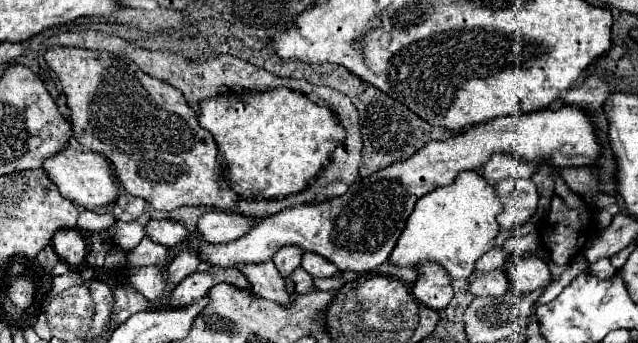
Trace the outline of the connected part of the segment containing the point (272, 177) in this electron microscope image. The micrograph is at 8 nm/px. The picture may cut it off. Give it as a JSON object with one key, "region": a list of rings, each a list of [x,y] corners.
{"region":[[[286,87],[266,91],[230,91],[228,95],[208,97],[200,101],[198,121],[212,133],[226,163],[228,179],[236,185],[250,185],[250,189],[264,199],[282,199],[306,189],[308,181],[324,169],[330,153],[342,145],[346,137],[346,131],[334,119],[334,113],[328,107],[320,107],[304,93]]]}

